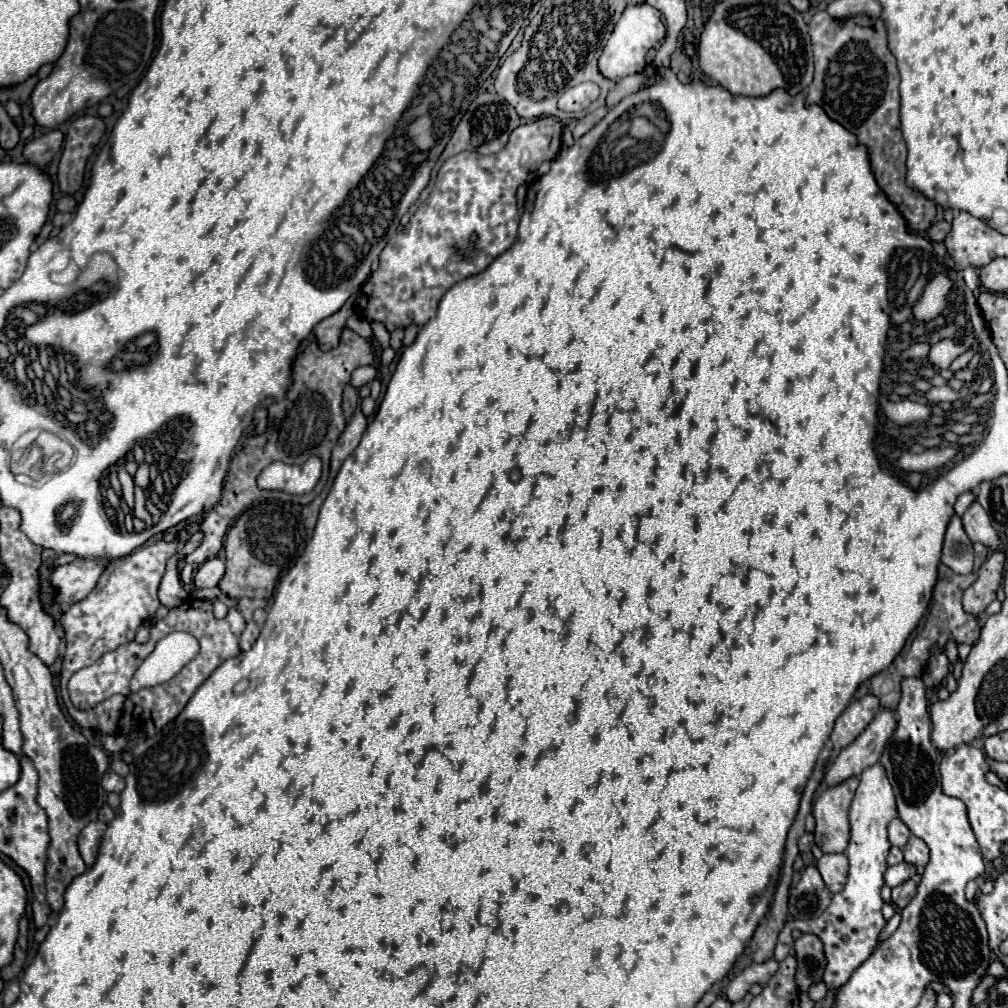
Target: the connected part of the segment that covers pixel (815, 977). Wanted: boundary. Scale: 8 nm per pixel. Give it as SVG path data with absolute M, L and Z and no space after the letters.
M806 933L794 941L794 957L796 957L796 985L800 993L806 993L808 987L822 981L826 969L826 955L822 941Z

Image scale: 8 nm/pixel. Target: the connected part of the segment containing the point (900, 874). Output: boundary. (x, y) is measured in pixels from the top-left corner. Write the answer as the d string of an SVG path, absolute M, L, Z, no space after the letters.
M898 863L898 865L892 865L886 869L884 883L888 887L896 887L896 885L902 885L906 879L910 879L914 873L916 873L916 867L908 865L908 863Z

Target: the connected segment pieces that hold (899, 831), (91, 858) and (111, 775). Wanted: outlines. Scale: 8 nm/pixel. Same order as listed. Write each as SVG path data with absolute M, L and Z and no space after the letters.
M892 819L890 825L888 825L888 837L890 837L890 843L896 845L896 847L904 847L908 837L910 837L910 829L902 823L902 819Z
M92 821L92 823L88 823L82 829L82 833L78 837L78 851L80 851L80 855L82 855L82 859L84 859L84 863L86 863L88 869L96 861L98 847L100 847L100 839L102 839L104 831L106 831L106 823Z
M108 771L104 777L102 777L102 787L110 793L110 791L114 791L114 793L120 793L122 789L124 789L124 779L120 777L120 775L116 775L114 771Z

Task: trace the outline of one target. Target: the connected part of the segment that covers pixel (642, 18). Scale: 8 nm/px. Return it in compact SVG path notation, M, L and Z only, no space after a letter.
M648 3L644 5L630 5L620 21L616 23L616 29L612 31L604 53L600 57L600 73L608 79L622 79L626 75L634 75L640 73L646 67L646 55L648 51L656 49L656 45L660 45L660 41L664 39L664 23L660 21L660 11L652 9Z

